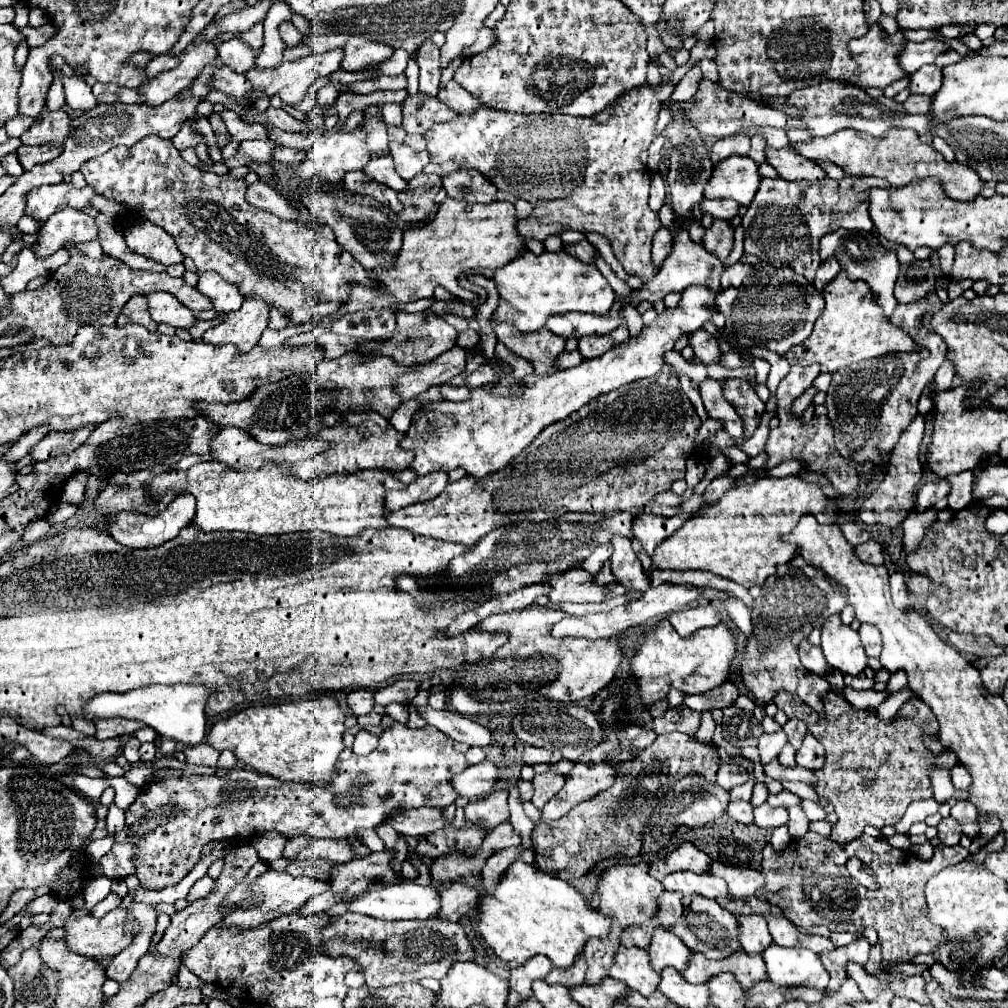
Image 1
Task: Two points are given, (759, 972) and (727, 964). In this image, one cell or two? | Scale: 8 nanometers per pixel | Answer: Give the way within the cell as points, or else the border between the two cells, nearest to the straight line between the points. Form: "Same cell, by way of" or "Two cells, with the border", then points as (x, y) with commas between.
Same cell, by way of (740, 963)

